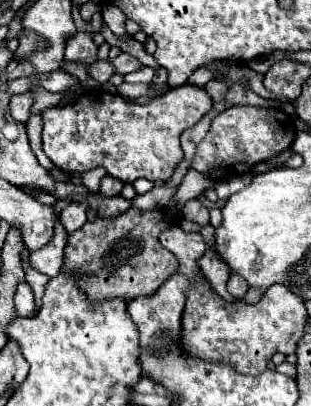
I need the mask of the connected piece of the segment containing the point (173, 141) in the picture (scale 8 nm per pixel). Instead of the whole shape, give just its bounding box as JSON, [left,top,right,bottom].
[42,85,212,183]

